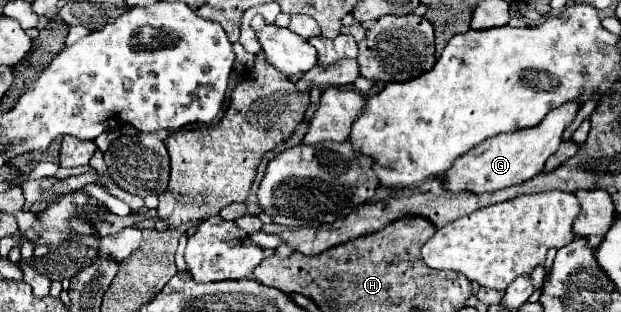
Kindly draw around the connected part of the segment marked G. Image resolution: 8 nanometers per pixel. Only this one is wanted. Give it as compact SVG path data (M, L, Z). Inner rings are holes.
M565 104L563 108L555 108L543 124L523 130L523 132L509 132L503 136L495 136L491 140L485 140L483 144L471 148L467 154L457 158L451 168L443 174L443 184L449 192L473 192L473 194L483 194L483 192L495 192L507 186L523 184L537 176L543 170L545 160L559 148L563 130L567 124L573 122L577 116L579 104Z

